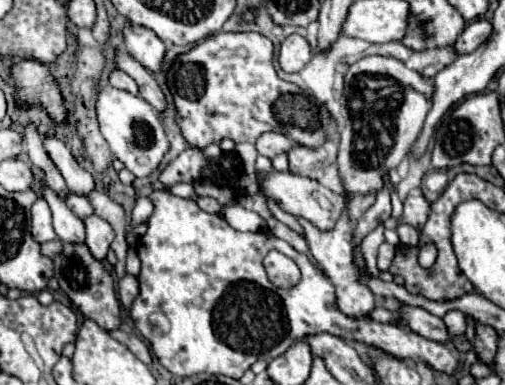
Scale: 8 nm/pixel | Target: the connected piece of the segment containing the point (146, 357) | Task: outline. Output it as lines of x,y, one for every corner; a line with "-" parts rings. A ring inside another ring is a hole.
113,329
113,331
109,331
111,333
111,337
115,337
119,343
123,343
137,359
141,359
143,363
147,363
147,365
151,365
151,355
149,355
149,349
147,349
147,345
137,337
137,335
133,335
133,333
123,333
121,329

